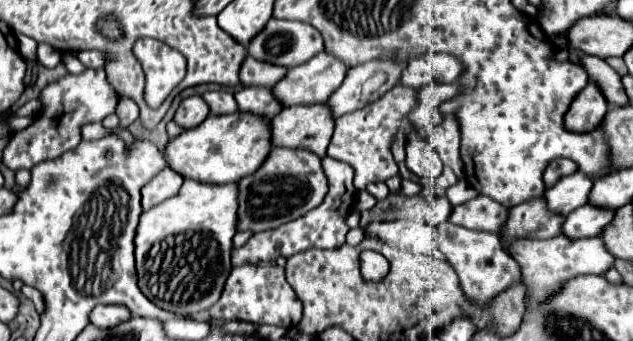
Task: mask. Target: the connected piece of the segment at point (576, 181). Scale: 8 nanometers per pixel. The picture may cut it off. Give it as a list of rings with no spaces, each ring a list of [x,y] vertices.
[[[580,170],[570,176],[564,176],[556,186],[546,190],[548,208],[552,212],[568,216],[574,208],[588,204],[588,194],[592,186],[594,186],[594,180]]]

